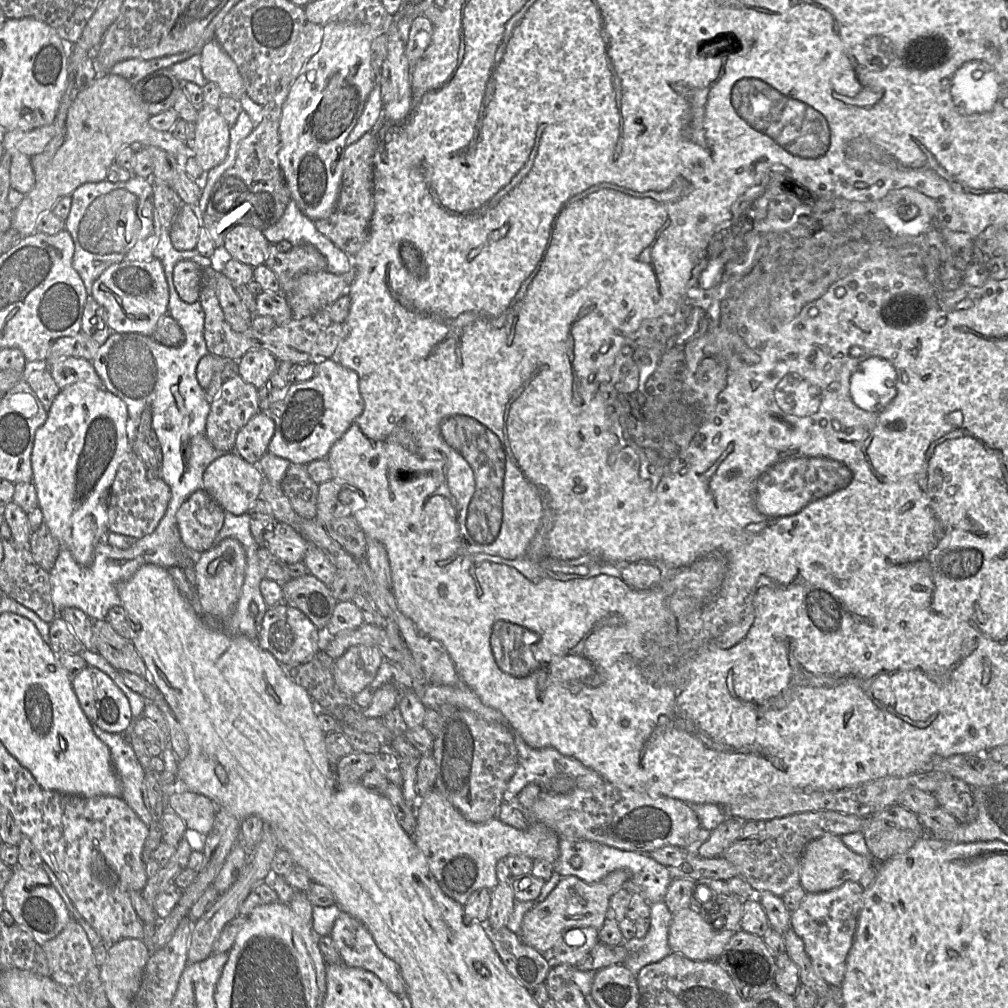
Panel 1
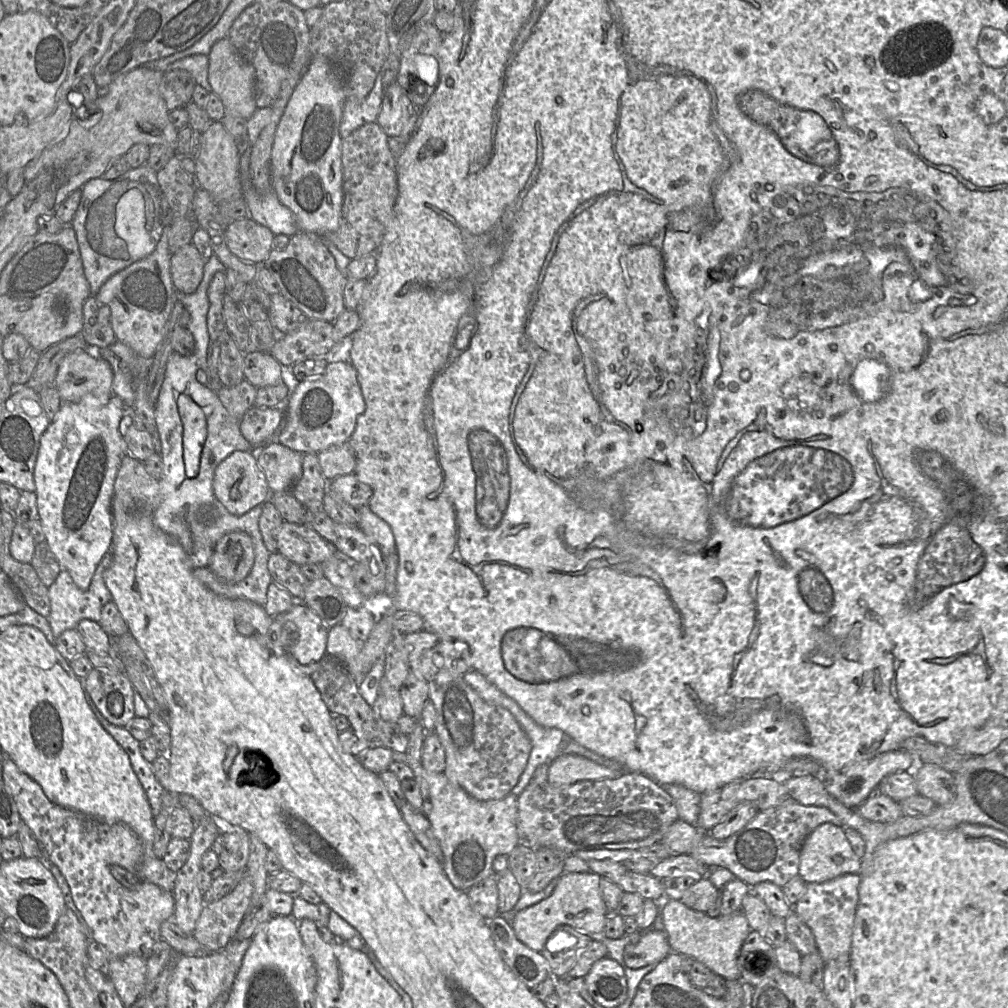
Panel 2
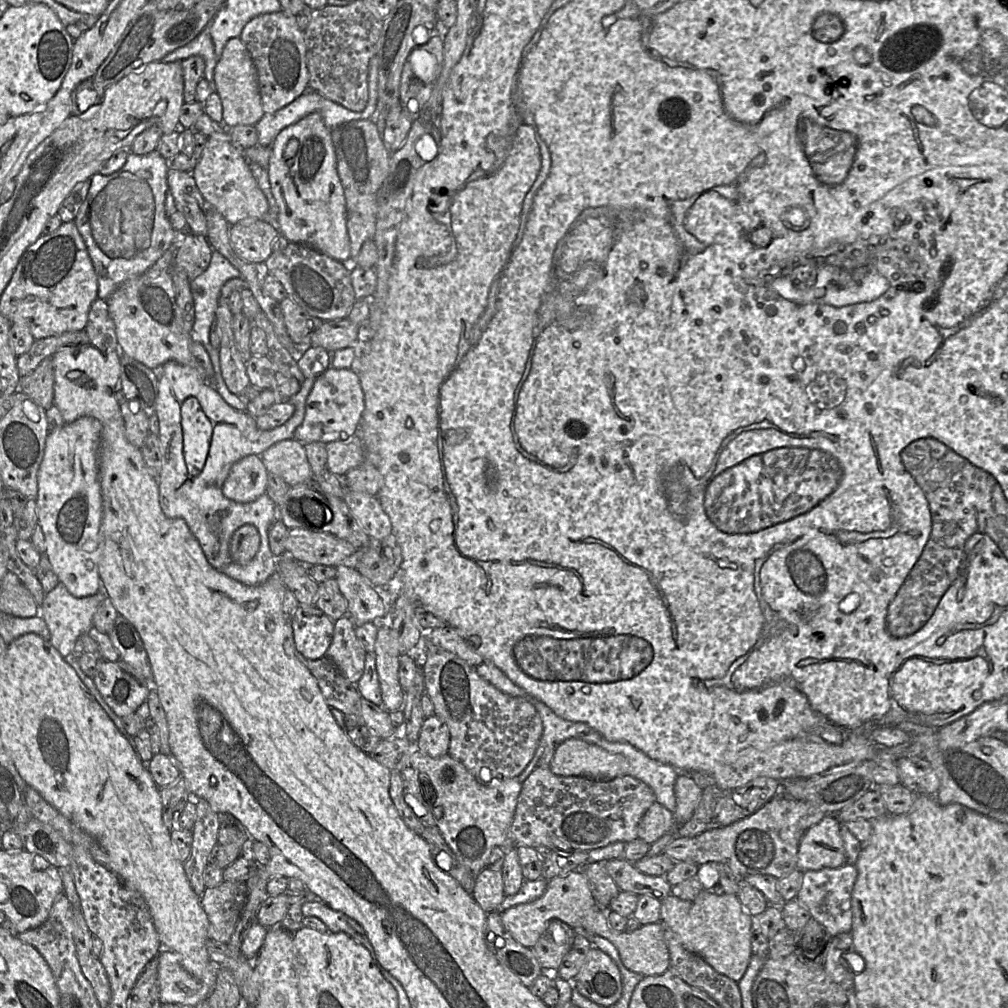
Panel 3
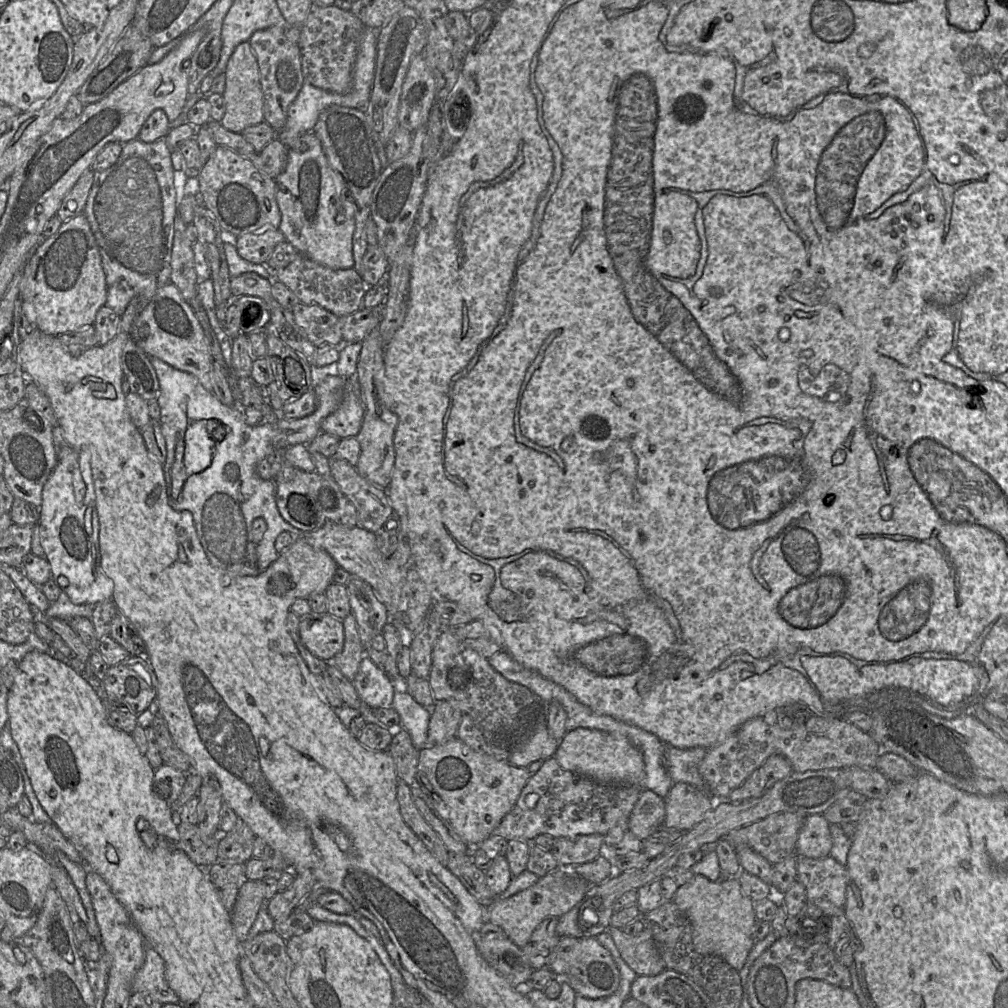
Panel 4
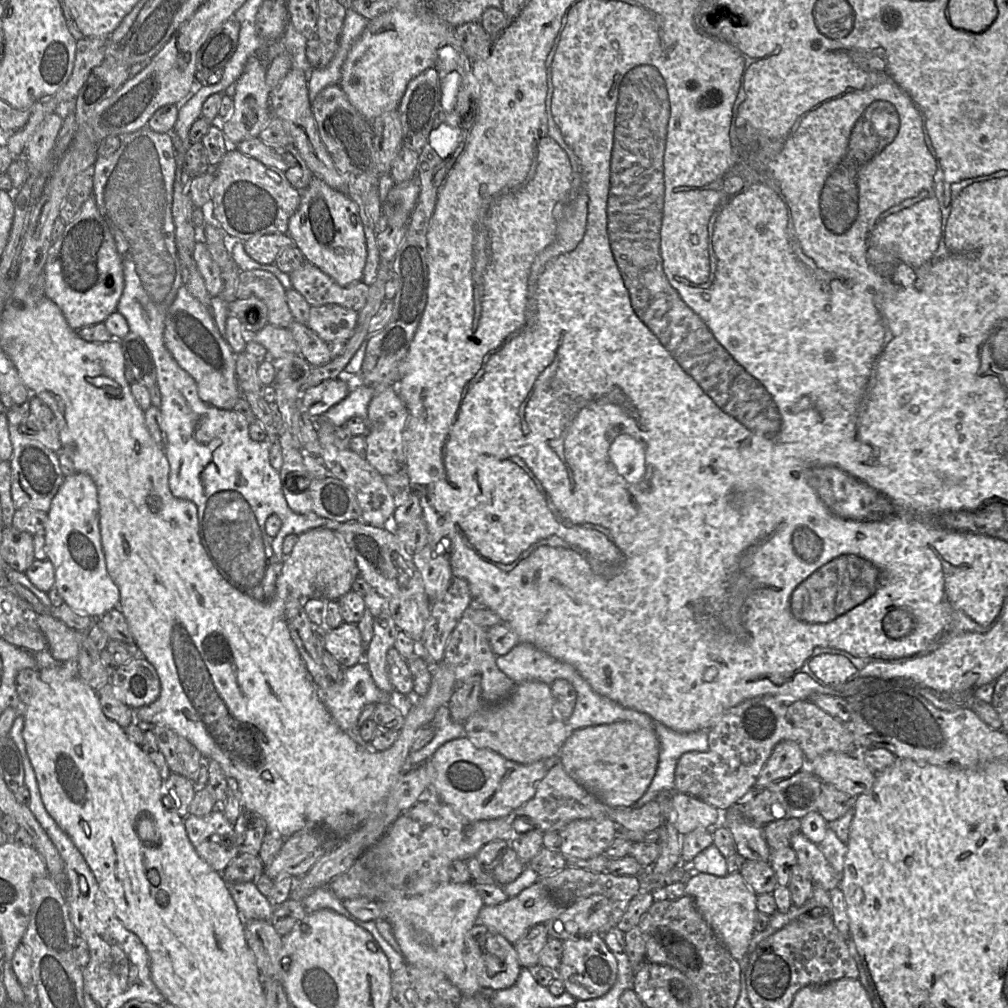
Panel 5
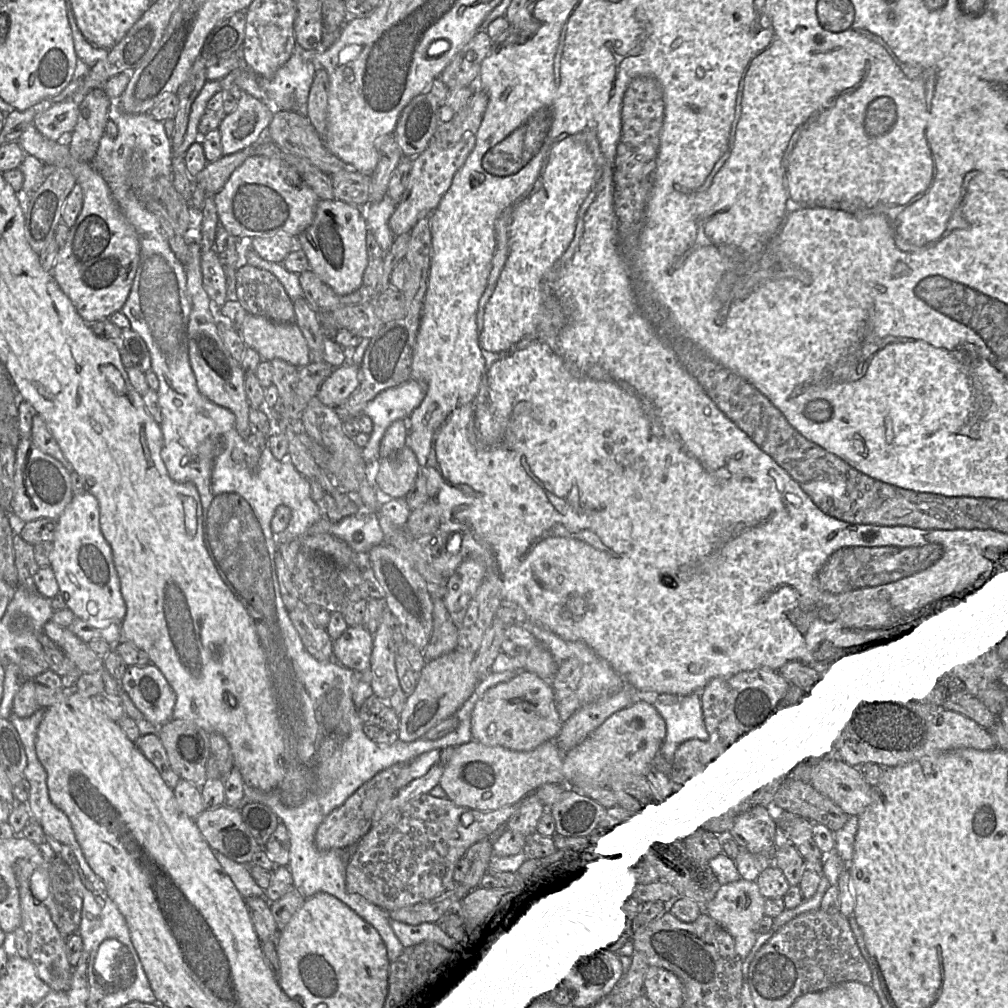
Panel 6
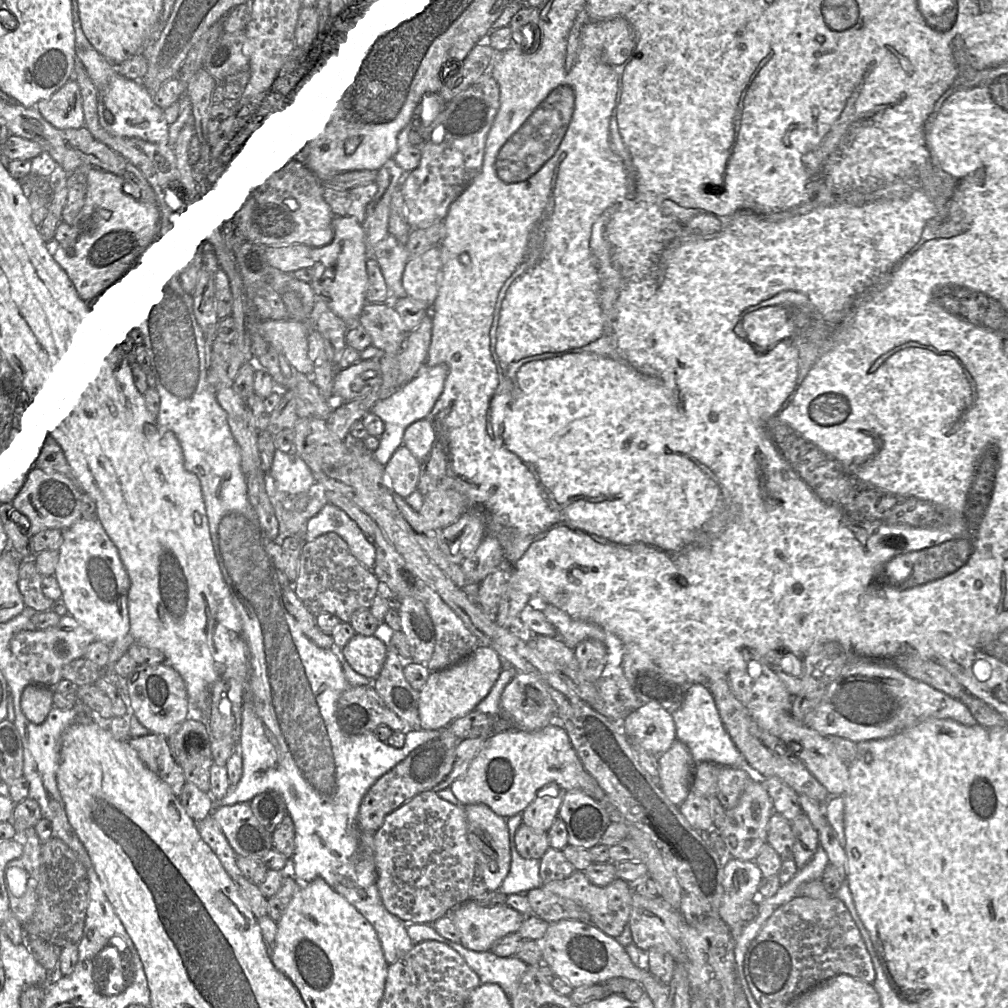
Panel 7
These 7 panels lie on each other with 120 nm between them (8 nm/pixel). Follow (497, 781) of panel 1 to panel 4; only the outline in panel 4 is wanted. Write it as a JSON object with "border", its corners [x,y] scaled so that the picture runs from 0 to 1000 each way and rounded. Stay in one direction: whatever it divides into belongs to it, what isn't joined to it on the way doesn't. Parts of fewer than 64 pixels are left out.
{"border":[[[450,623],[440,625],[433,635],[425,675],[433,696],[444,695],[456,703],[457,716],[453,732],[468,743],[489,750],[495,755],[504,755],[507,745],[520,736],[536,716],[543,715],[541,697],[521,681],[503,675],[486,660],[484,654],[461,641],[452,631]]]}

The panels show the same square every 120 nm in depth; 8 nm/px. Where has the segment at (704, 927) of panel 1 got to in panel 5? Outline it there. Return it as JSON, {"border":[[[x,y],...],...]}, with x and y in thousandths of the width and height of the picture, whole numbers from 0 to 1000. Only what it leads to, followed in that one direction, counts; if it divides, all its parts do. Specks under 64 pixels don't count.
{"border":[[[686,866],[680,874],[680,887],[685,889],[698,913],[725,948],[734,953],[742,942],[748,926],[751,888],[744,882],[736,868],[721,867],[717,870],[701,866]]]}

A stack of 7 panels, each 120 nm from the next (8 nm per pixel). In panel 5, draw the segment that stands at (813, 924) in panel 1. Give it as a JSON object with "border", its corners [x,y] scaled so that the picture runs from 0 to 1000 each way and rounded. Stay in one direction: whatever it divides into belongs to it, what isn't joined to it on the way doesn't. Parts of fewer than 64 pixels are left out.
{"border":[[[795,824],[786,829],[784,836],[791,856],[803,864],[808,880],[823,885],[833,878],[834,868],[826,862],[813,840]]]}

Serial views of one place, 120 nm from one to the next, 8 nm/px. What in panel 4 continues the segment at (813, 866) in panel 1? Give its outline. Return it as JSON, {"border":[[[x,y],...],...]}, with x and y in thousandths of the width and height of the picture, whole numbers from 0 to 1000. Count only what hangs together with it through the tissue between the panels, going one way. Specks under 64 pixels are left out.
{"border":[[[803,809],[793,825],[790,849],[807,852],[821,850],[826,839],[823,816],[816,809]]]}

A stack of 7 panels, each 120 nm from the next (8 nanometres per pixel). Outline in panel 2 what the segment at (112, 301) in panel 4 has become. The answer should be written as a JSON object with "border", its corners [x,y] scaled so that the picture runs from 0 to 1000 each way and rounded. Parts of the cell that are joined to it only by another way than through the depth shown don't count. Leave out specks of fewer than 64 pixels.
{"border":[[[145,163],[115,178],[88,179],[69,222],[74,228],[90,294],[113,272],[145,256],[155,246],[162,228],[161,188],[156,171]]]}

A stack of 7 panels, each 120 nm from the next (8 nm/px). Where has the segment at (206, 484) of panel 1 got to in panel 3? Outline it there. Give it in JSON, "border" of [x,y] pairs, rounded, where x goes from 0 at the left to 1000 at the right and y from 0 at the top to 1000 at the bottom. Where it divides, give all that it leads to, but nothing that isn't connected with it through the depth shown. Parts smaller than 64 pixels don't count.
{"border":[[[247,451],[235,457],[221,482],[221,491],[236,499],[248,499],[264,489],[266,467],[256,451]]]}

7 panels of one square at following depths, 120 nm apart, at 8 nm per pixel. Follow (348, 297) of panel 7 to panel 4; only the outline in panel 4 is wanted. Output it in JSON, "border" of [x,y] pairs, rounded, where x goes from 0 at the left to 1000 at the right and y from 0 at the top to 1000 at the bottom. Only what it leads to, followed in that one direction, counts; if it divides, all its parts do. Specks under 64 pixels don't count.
{"border":[[[304,132],[300,138],[306,148],[287,148],[284,167],[273,178],[279,210],[277,228],[284,239],[310,259],[331,268],[350,266],[351,202],[340,191],[340,182],[327,165],[313,132]]]}

